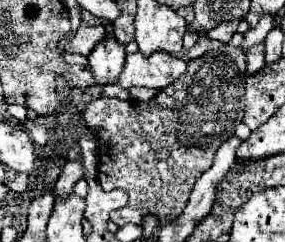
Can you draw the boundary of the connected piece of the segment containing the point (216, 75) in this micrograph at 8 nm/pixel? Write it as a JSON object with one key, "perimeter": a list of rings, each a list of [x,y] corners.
{"perimeter":[[[220,44],[208,54],[190,60],[186,74],[182,74],[172,86],[164,88],[156,98],[148,102],[120,100],[102,96],[92,100],[84,108],[84,120],[88,128],[98,128],[98,182],[104,192],[122,188],[130,194],[126,208],[114,210],[110,220],[118,226],[126,222],[144,222],[144,216],[176,218],[188,204],[194,182],[212,166],[216,150],[222,142],[234,136],[234,128],[244,118],[244,82],[246,82],[246,52],[232,44]]]}

